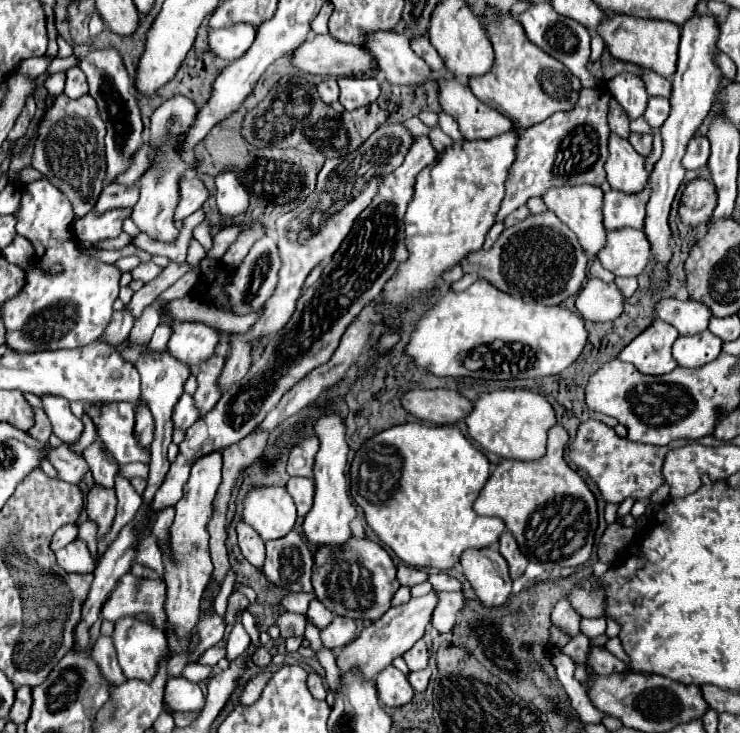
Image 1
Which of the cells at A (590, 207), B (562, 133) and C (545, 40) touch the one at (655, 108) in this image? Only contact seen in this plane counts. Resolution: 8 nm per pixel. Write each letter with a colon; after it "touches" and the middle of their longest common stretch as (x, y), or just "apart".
A: apart
B: apart
C: apart

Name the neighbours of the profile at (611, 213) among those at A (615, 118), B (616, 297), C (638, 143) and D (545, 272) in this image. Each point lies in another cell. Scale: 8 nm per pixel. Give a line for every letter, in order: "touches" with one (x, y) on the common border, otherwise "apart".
A: apart
B: apart
C: apart
D: apart

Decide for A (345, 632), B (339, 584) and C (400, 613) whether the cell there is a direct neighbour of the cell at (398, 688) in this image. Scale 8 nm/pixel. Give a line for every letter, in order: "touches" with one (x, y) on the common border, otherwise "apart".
A: apart
B: apart
C: touches (382, 670)

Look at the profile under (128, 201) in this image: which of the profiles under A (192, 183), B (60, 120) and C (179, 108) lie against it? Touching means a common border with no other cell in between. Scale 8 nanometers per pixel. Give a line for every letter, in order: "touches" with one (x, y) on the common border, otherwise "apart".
A: apart
B: touches (97, 197)
C: touches (137, 199)

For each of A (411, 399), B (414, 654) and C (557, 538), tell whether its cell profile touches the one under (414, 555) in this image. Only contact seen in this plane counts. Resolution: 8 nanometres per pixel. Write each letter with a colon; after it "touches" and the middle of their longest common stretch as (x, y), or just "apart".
A: touches (436, 425)
B: apart
C: touches (487, 515)

